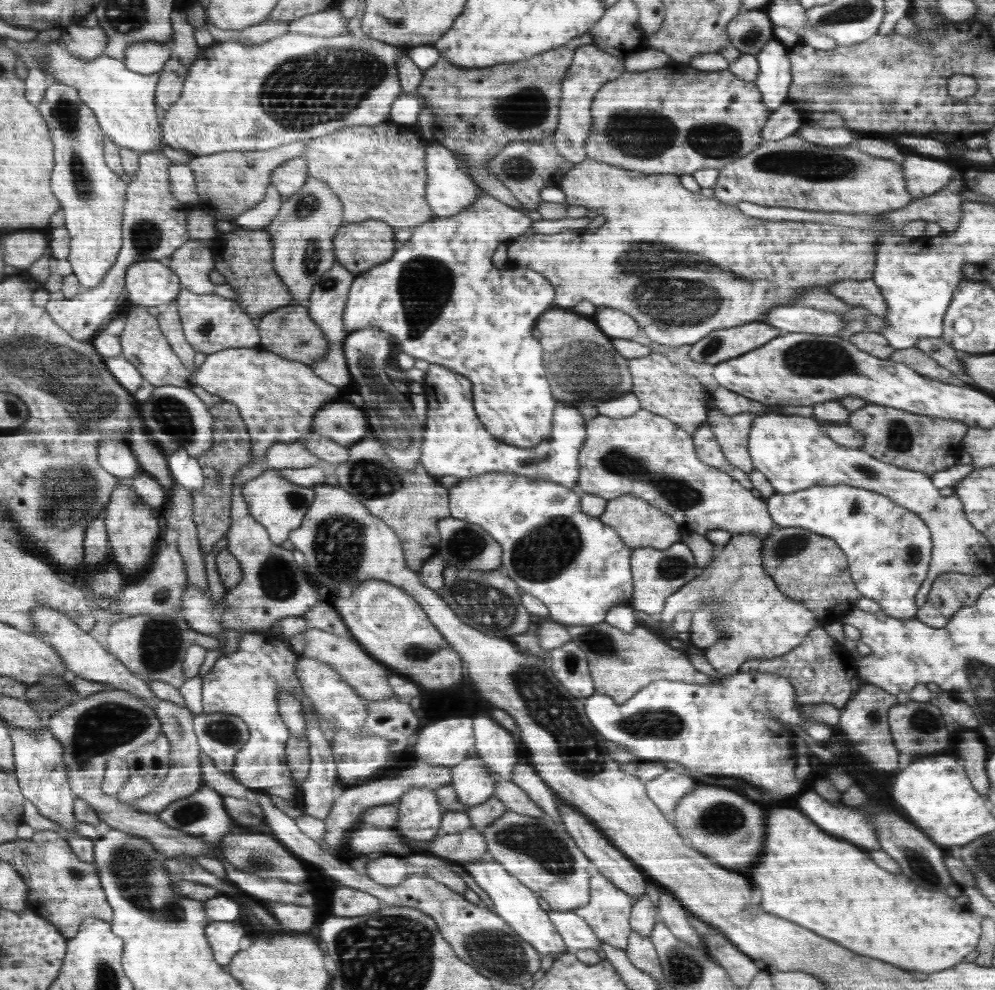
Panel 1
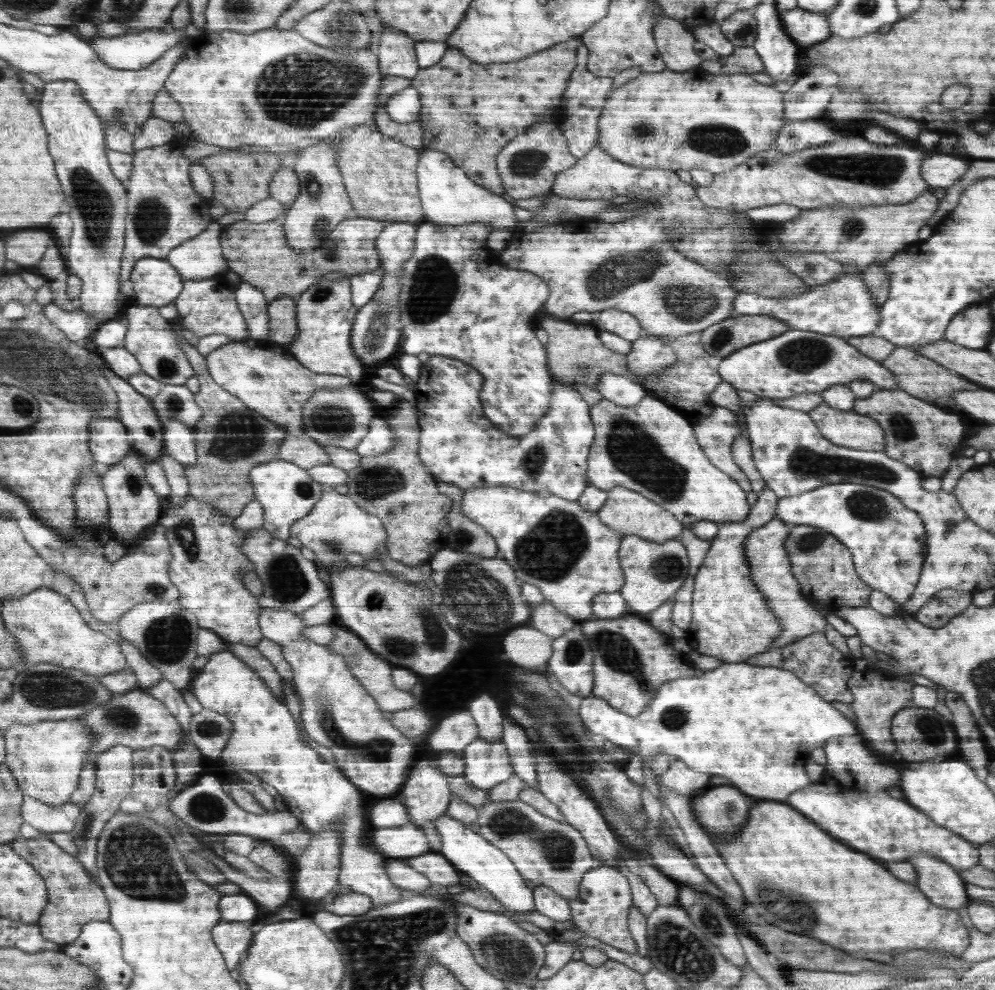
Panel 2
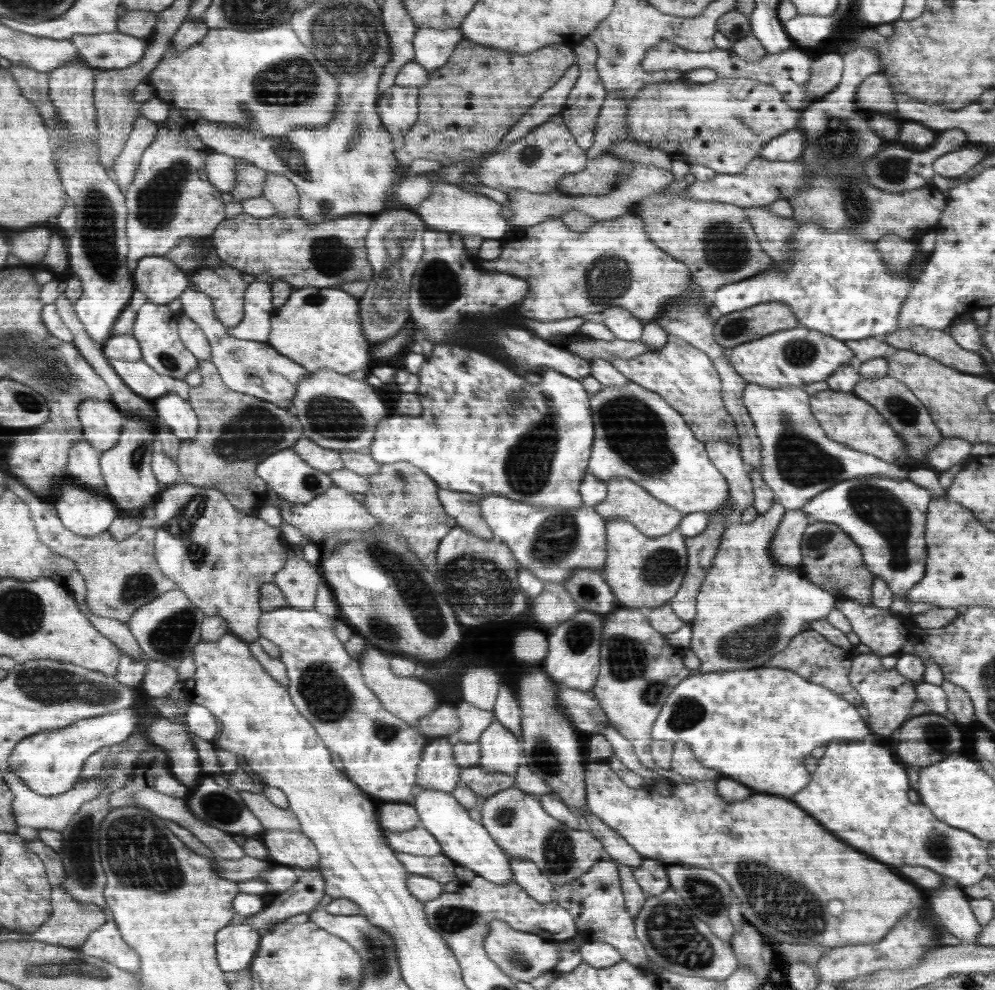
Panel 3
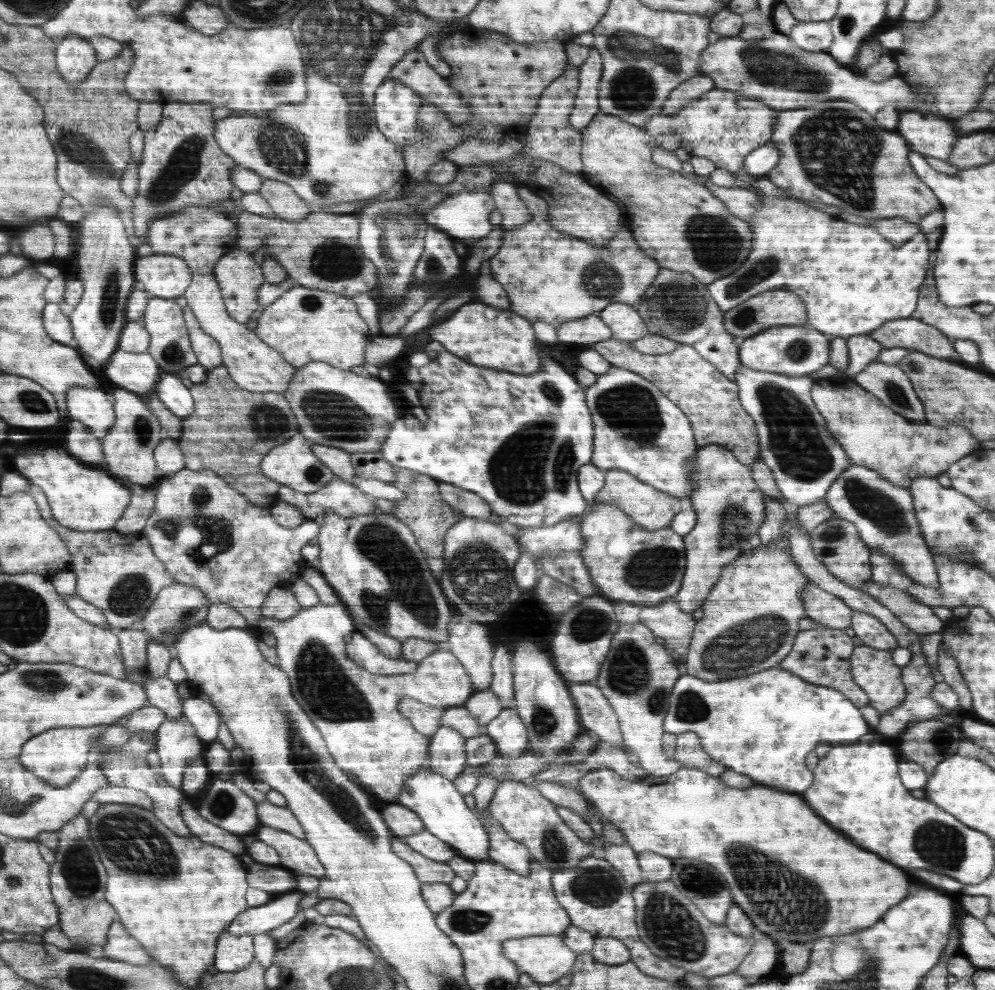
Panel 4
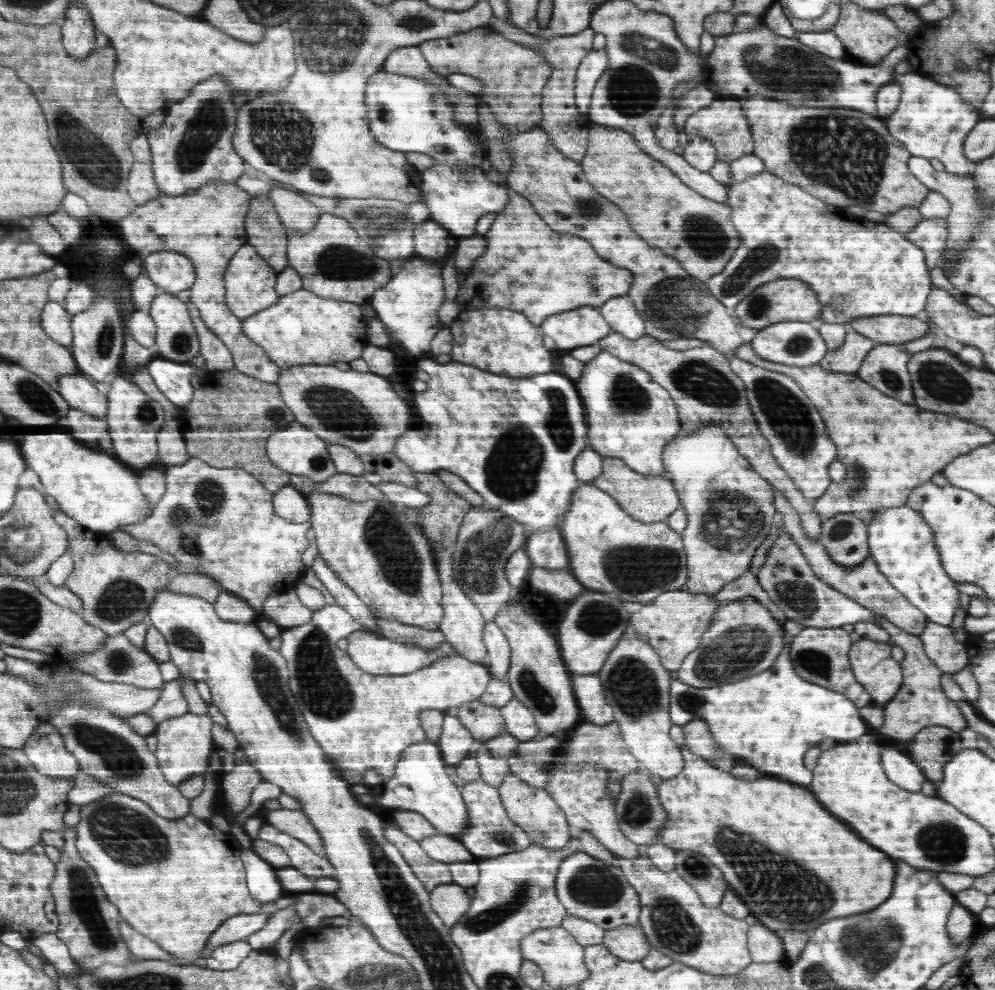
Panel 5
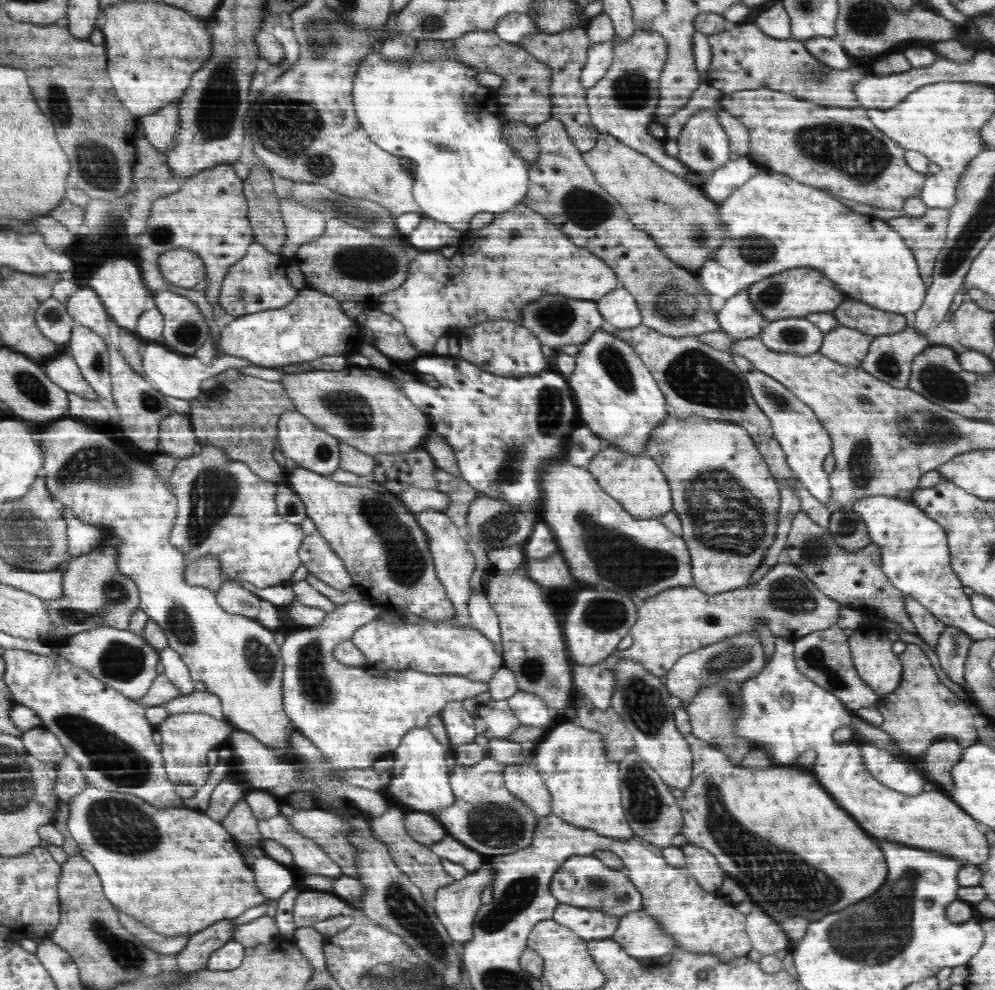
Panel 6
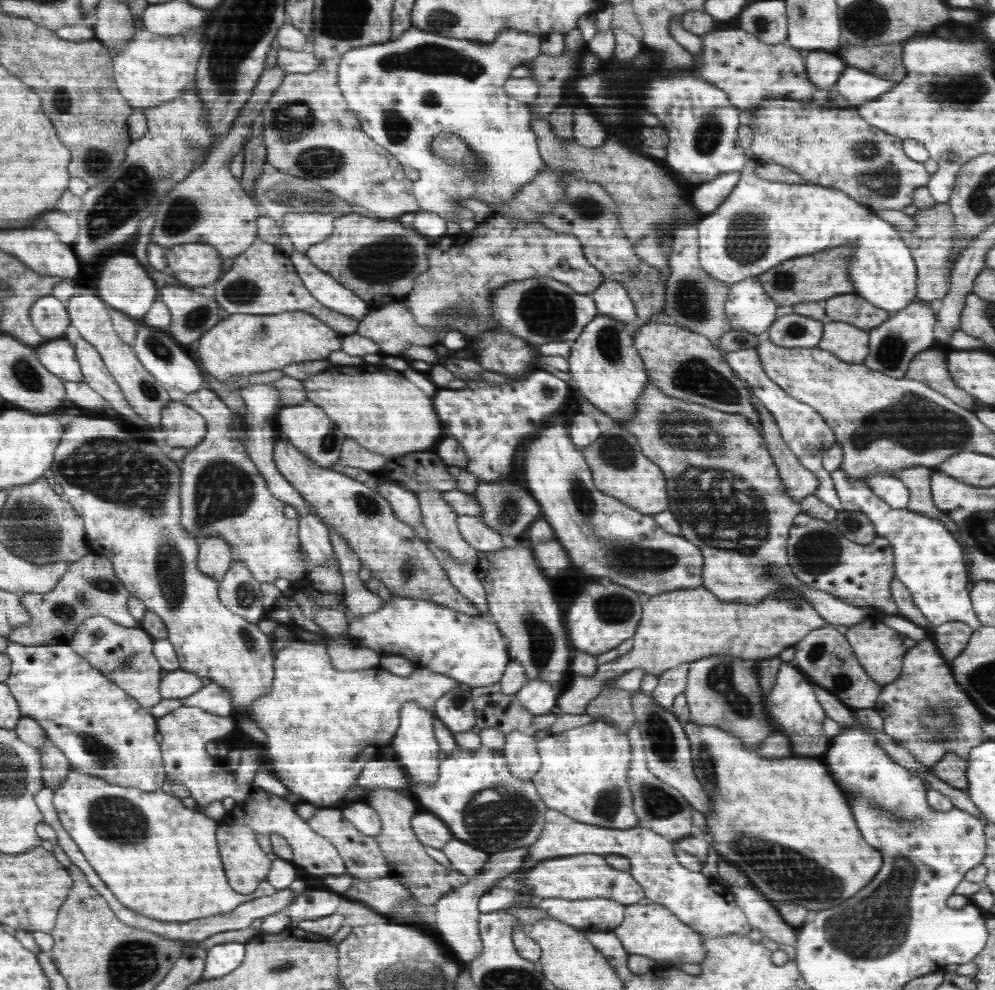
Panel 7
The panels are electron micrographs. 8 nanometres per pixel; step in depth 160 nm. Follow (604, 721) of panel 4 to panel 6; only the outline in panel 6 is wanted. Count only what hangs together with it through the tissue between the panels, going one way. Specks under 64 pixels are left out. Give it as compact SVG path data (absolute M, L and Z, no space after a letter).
M575 664L575 685L578 694L600 712L611 708L612 693L615 689L615 674L598 665Z

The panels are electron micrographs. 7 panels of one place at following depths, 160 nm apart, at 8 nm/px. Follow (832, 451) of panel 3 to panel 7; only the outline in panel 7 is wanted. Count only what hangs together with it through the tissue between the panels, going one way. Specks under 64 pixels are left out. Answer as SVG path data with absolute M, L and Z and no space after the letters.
M754 348L728 353L723 358L727 360L728 364L731 364L731 368L738 374L739 378L742 378L751 387L752 392L775 416L776 424L784 442L788 445L788 449L796 455L804 468L809 468L818 477L819 485L814 492L814 497L825 502L834 510L842 511L842 500L839 499L839 494L836 491L835 481L831 477L831 473L823 467L823 455L836 442L834 428L815 407L800 402L800 399L789 395L779 383L775 383L763 369L759 352Z

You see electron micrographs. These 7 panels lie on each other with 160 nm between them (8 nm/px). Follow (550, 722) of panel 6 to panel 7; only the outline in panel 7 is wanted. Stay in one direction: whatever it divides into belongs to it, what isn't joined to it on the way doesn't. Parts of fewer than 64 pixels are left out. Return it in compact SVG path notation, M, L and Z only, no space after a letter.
M527 679L516 694L524 710L535 716L544 716L557 711L559 690L549 682L540 679Z

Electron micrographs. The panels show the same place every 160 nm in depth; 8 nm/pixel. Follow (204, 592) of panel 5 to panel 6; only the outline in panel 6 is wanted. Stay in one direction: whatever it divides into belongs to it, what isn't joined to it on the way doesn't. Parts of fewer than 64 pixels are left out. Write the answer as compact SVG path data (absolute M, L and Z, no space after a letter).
M200 557L188 565L186 579L192 586L205 586L217 591L223 583L224 575L221 562L216 557Z

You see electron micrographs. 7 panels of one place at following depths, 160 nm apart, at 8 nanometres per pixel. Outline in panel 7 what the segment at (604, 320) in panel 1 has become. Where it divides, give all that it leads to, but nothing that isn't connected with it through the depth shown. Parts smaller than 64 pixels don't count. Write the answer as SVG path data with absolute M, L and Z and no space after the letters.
M612 280L604 281L593 294L595 305L600 315L608 315L630 327L630 323L637 316L634 303L628 297L625 288Z

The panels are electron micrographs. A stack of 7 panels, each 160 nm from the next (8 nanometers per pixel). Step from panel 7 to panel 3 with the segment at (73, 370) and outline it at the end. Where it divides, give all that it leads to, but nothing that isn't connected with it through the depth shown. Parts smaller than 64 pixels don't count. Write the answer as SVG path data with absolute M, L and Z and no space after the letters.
M88 398L79 406L83 438L101 453L113 447L118 442L127 415L111 400Z

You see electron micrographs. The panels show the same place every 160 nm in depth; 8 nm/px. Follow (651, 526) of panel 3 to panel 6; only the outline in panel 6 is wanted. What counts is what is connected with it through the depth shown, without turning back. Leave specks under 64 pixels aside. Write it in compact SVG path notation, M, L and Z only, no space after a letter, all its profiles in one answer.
M608 444L586 467L598 480L599 485L607 494L622 504L628 514L640 518L658 518L670 513L674 506L670 483L663 473L659 463L646 452L631 455L620 450L617 446Z

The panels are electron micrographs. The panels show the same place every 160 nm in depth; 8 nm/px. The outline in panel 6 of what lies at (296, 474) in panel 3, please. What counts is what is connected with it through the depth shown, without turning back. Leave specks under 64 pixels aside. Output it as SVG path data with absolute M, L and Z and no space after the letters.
M296 410L284 412L282 420L279 422L279 439L280 450L290 464L307 468L316 474L329 476L339 468L341 442L328 434L328 431L317 427L307 415L300 414Z

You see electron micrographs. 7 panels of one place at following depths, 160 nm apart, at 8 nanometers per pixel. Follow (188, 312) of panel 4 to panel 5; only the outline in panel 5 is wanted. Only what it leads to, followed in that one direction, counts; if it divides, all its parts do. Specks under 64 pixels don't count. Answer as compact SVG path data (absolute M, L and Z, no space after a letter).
M192 301L187 302L186 306L192 317L197 337L200 338L200 355L204 358L205 370L222 371L234 369L228 347L213 332L208 330L208 327L201 319L198 308Z

